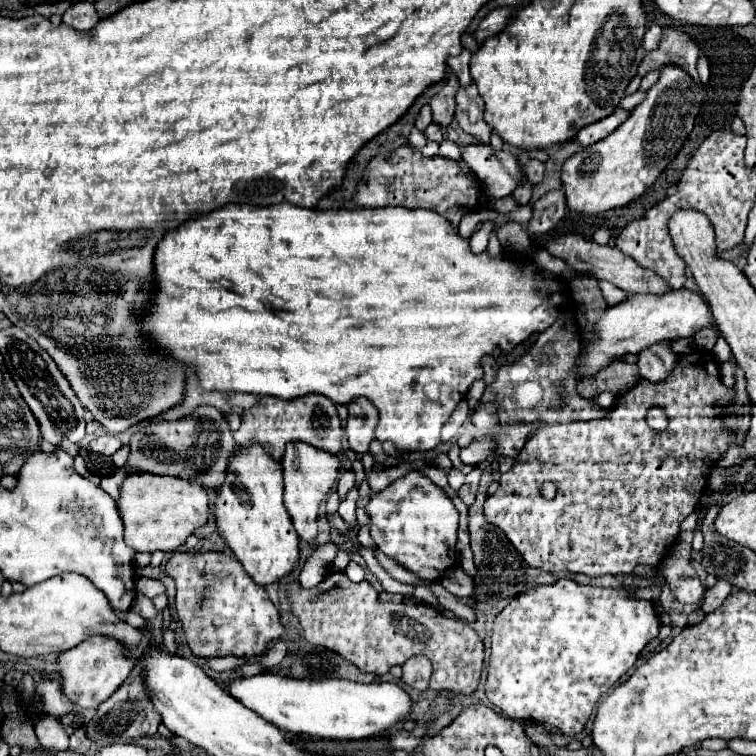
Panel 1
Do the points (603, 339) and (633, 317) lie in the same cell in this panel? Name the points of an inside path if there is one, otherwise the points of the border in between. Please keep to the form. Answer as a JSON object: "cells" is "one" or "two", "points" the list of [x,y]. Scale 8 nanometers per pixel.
{"cells":"one","points":[[618,330]]}

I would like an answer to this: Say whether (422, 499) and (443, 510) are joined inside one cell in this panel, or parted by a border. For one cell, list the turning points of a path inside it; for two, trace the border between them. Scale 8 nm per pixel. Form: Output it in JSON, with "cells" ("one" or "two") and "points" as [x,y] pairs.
{"cells":"one","points":[[432,508]]}

